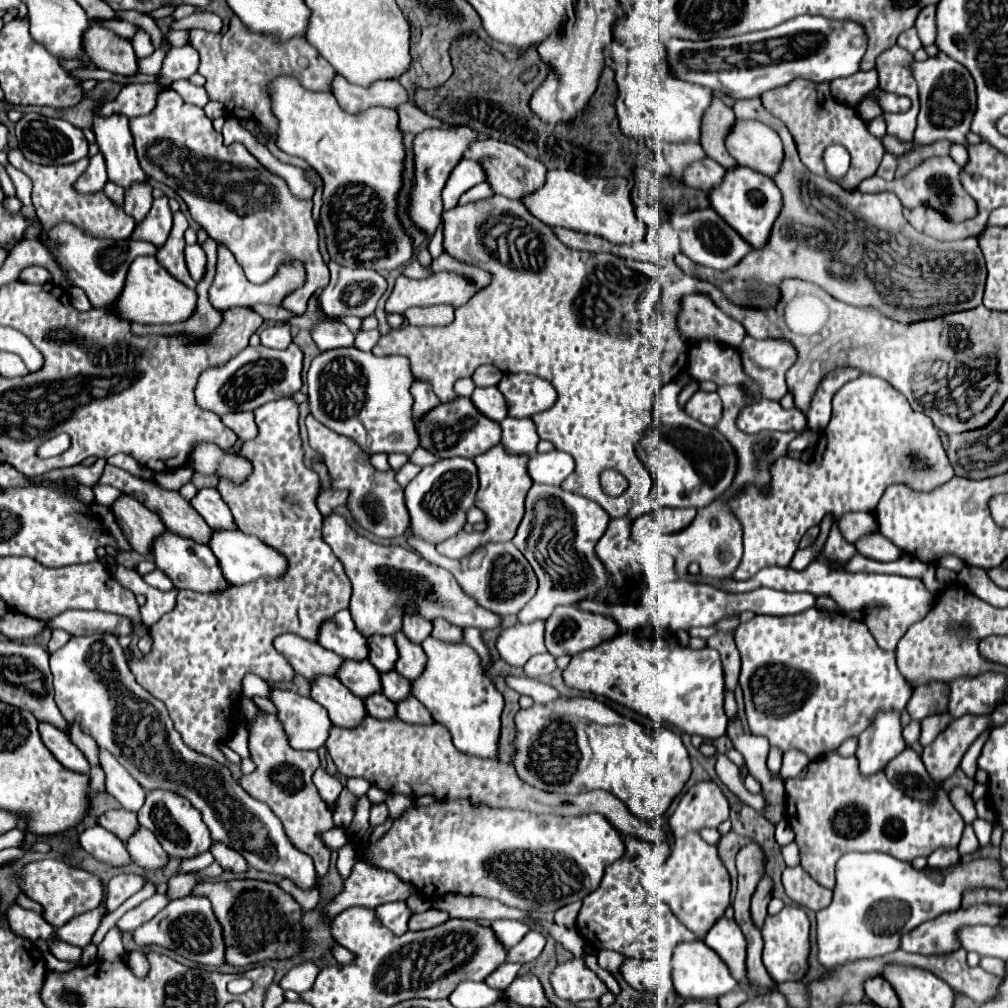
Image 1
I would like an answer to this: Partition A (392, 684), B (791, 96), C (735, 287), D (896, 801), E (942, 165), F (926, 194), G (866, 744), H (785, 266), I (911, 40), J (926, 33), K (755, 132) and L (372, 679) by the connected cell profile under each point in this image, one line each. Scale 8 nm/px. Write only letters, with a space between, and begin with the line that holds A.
A
B
C H
D
E F
G
I
J
K
L

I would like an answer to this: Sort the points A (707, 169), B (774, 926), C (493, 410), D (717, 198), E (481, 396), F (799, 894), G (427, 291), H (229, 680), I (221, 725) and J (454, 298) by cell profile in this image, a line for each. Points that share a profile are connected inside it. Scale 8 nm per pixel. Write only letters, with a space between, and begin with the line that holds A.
A
B
C E
D
F
G J
H I

